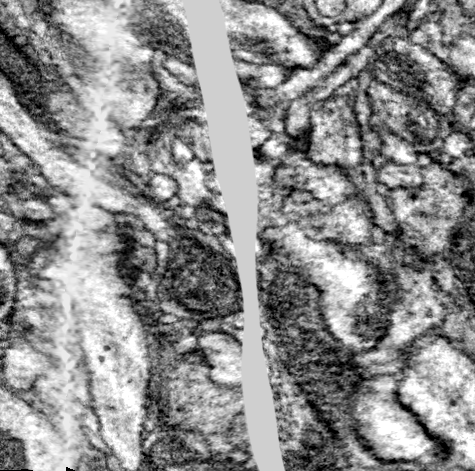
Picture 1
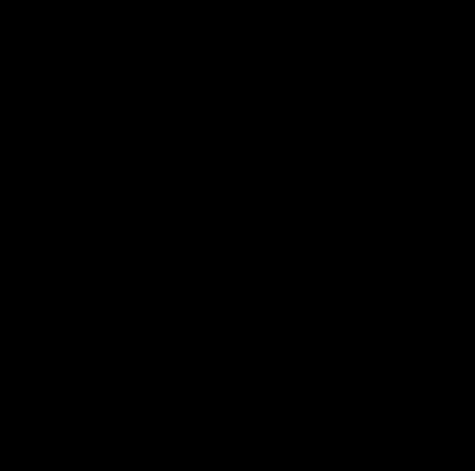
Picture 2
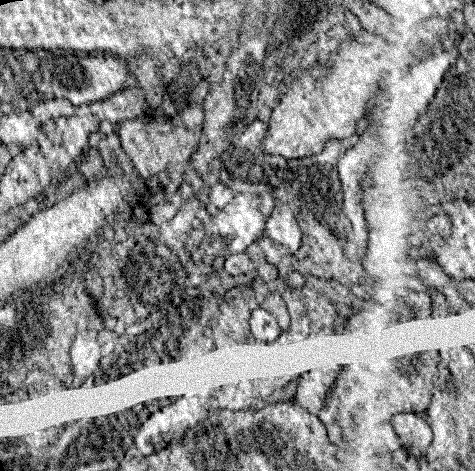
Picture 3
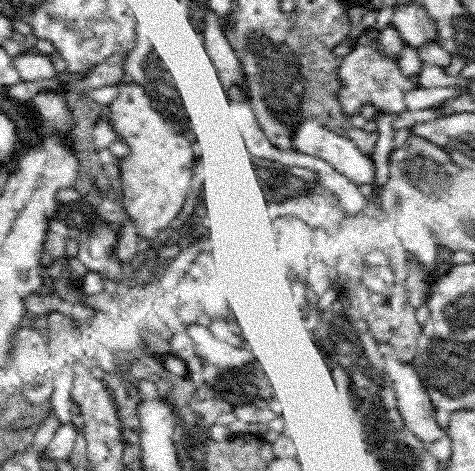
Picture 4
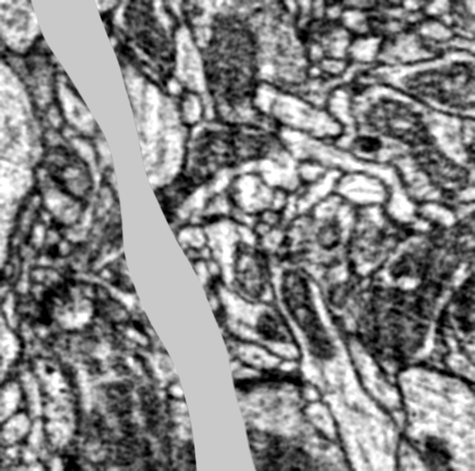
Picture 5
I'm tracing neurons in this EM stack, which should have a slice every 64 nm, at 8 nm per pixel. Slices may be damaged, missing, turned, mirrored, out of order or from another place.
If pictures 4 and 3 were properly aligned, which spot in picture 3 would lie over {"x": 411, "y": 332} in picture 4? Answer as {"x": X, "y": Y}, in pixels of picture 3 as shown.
{"x": 231, "y": 399}

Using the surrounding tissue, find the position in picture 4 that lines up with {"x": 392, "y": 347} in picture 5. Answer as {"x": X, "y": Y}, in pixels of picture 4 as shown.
{"x": 445, "y": 386}

